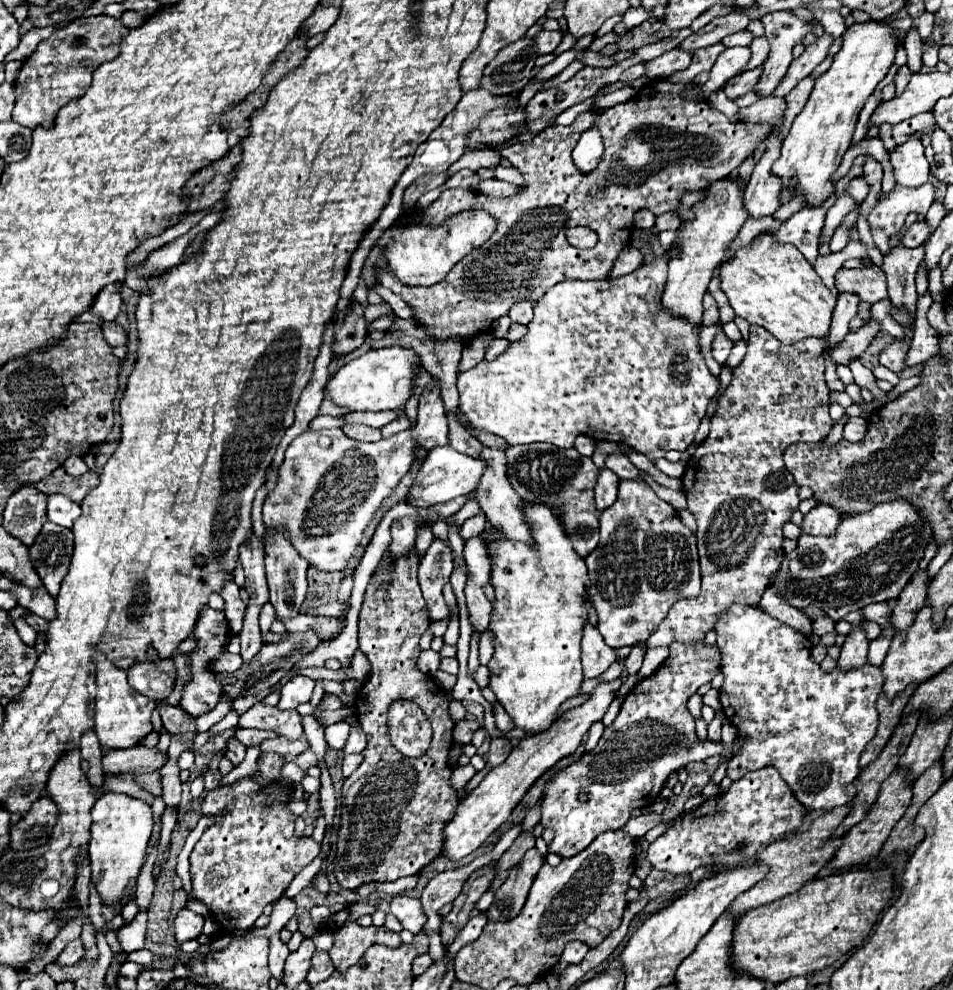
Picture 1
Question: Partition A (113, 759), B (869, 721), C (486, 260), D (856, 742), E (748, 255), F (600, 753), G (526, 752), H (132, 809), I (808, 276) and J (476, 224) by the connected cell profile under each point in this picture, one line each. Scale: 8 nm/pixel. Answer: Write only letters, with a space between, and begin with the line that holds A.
A
B D
C
E I
F
G
H
J

